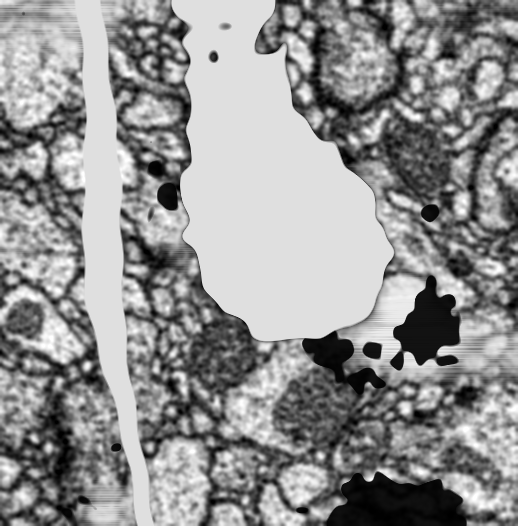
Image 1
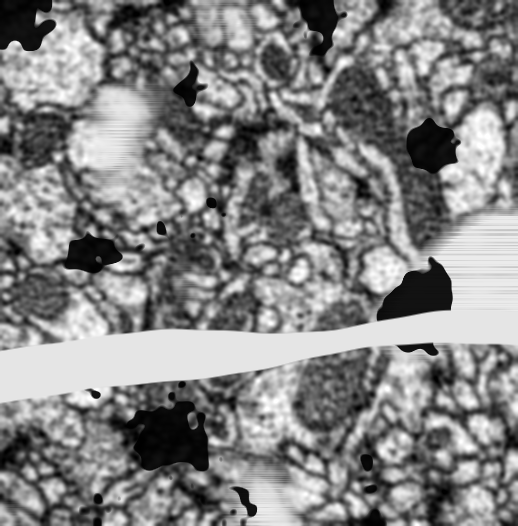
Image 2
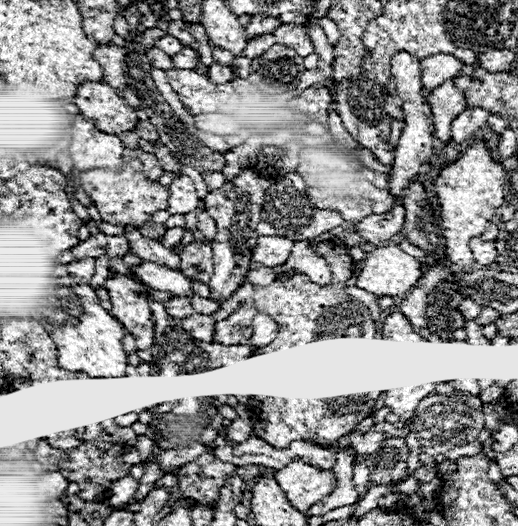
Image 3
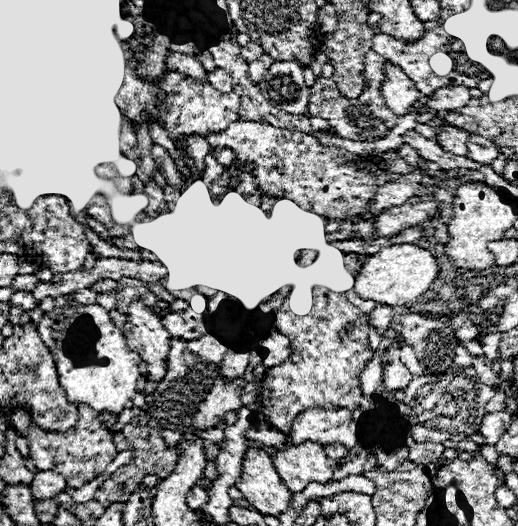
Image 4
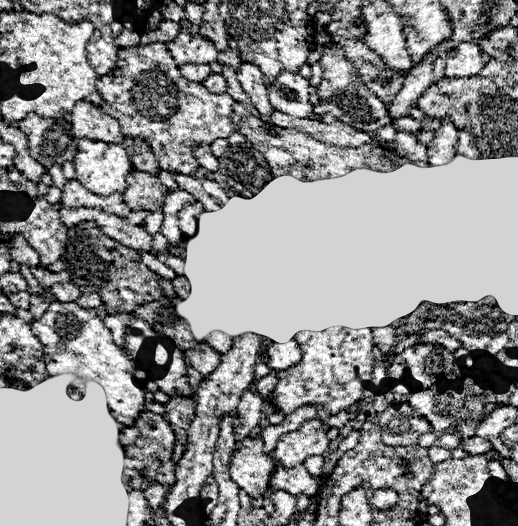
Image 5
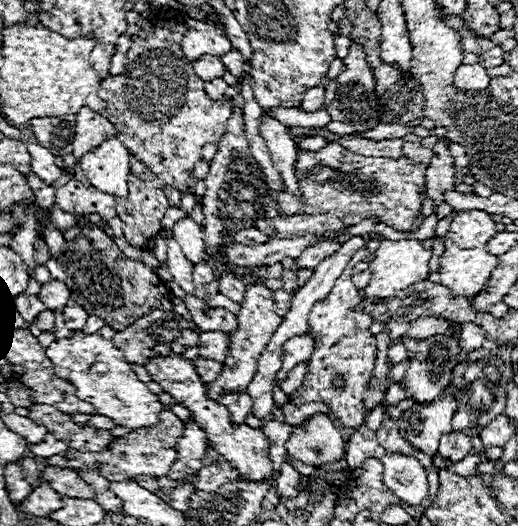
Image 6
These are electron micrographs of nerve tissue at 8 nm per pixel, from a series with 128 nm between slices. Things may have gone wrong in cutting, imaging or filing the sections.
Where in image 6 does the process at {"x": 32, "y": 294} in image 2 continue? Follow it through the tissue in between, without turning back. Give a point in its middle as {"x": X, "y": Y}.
{"x": 91, "y": 362}

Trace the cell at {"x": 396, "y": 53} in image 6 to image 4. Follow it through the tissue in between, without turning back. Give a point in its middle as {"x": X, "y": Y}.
{"x": 400, "y": 92}

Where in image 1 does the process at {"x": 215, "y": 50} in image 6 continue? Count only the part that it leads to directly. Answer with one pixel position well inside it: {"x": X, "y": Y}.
{"x": 151, "y": 63}

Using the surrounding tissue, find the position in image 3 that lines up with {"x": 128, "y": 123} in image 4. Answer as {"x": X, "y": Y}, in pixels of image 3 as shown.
{"x": 124, "y": 113}

